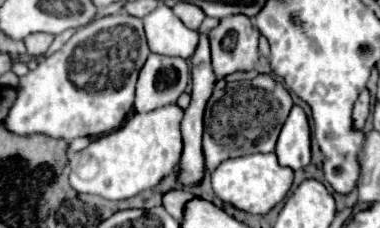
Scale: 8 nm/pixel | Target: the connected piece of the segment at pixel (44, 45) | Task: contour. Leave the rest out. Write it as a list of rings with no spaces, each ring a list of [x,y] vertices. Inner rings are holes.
[[[31,33],[29,37],[25,37],[27,53],[33,57],[43,55],[51,43],[53,43],[53,35],[49,35],[49,33]]]

